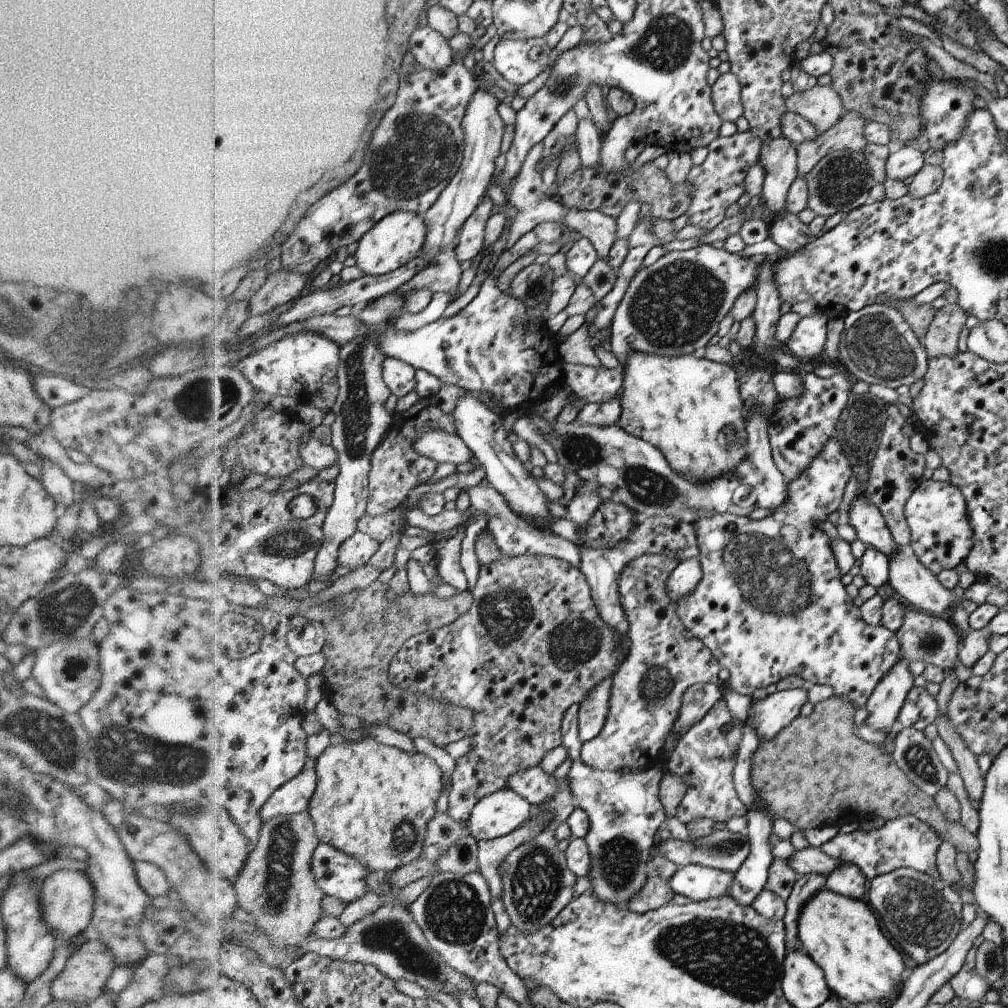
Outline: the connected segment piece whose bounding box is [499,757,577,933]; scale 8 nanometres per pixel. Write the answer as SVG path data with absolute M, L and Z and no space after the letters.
M566 758L554 771L554 778L558 780L558 792L552 800L552 818L534 837L520 844L518 848L510 851L504 862L499 866L502 876L502 896L504 908L511 924L519 932L536 932L553 922L558 913L574 898L574 885L577 875L569 869L565 852L558 849L556 836L557 828L574 812L571 799L573 794L569 788L569 770L572 759Z

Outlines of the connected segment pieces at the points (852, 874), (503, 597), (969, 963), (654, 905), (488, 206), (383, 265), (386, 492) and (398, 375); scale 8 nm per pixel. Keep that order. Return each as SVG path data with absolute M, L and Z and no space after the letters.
M841 863L837 870L829 874L825 888L846 898L860 900L866 897L868 878L856 864Z
M550 555L503 556L500 560L496 560L494 564L480 567L478 580L471 593L473 603L468 612L462 614L454 624L449 624L441 629L431 630L411 638L394 657L390 669L392 680L400 688L404 688L408 692L426 694L426 696L438 698L440 702L450 702L450 704L470 708L470 710L474 711L474 724L470 728L469 733L474 746L472 746L472 750L466 756L458 759L458 768L452 777L453 783L451 784L451 807L449 813L462 824L465 824L468 818L470 818L470 814L476 808L478 801L489 794L506 788L509 779L515 773L538 766L542 762L542 758L545 758L546 754L550 753L550 750L556 749L557 746L562 744L560 722L562 722L564 712L573 704L582 702L590 693L590 690L593 690L605 678L613 676L617 672L620 662L625 657L625 652L620 650L620 646L618 646L620 636L610 626L606 626L602 620L601 613L594 602L593 593L590 590L590 585L585 574L581 570L578 570L578 567L570 566L570 563L565 560Z
M980 935L974 940L972 948L968 951L964 966L959 970L956 976L953 976L949 982L954 989L955 995L962 1000L970 1002L980 1002L984 1000L984 995L990 988L988 982L976 972L977 966L976 954L985 938Z
M657 874L646 880L642 890L630 898L628 907L638 914L644 914L650 910L656 910L664 904L668 904L674 898L675 892L672 890L669 882L662 880Z
M486 195L478 205L476 212L469 217L469 220L462 225L461 233L458 234L458 260L472 260L478 252L484 248L484 228L486 220L492 214L492 200Z
M400 211L384 218L359 242L357 266L368 275L392 273L420 257L428 244L429 226L425 215L414 211Z
M420 398L410 410L399 410L393 413L394 422L390 426L388 436L373 456L373 472L370 483L369 509L372 516L384 516L405 504L413 490L426 484L438 470L438 460L422 456L414 448L420 438L424 438L430 430L442 430L450 434L458 434L455 412L446 413L436 400Z
M388 357L385 360L385 379L393 394L400 399L417 390L418 371L415 366L398 357Z

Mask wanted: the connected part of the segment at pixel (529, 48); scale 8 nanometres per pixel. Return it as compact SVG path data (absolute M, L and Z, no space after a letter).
M547 38L502 39L495 47L492 64L514 86L532 82L552 60Z

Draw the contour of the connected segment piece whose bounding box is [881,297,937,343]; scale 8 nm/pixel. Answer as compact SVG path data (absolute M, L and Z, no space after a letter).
M890 298L888 302L881 302L882 305L897 307L906 319L906 322L912 327L916 338L922 343L934 316L936 309L931 303L916 304L913 298Z

